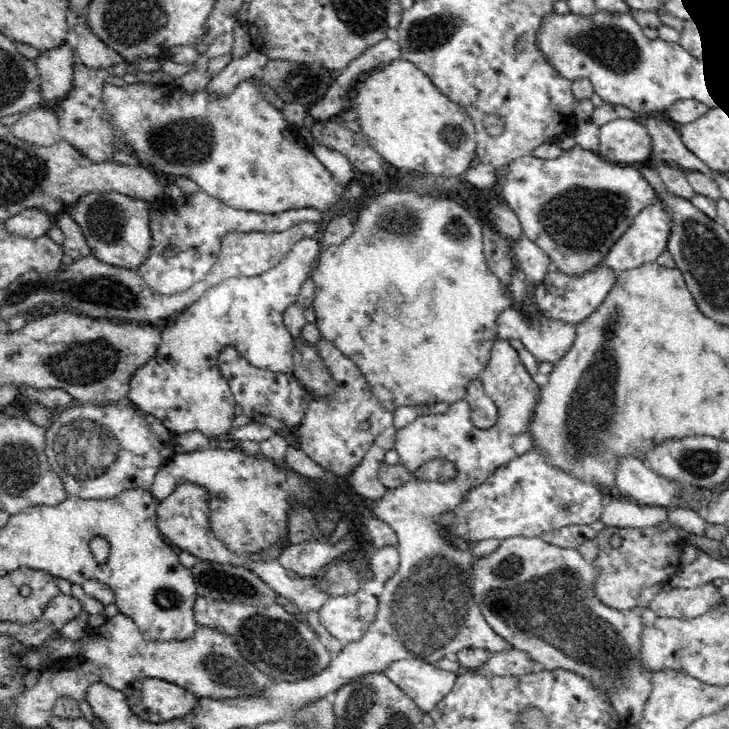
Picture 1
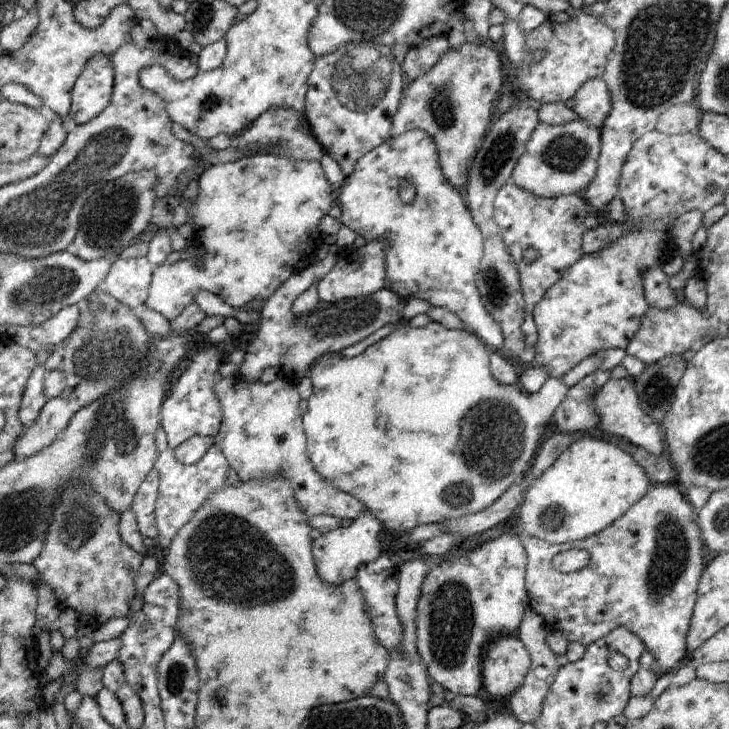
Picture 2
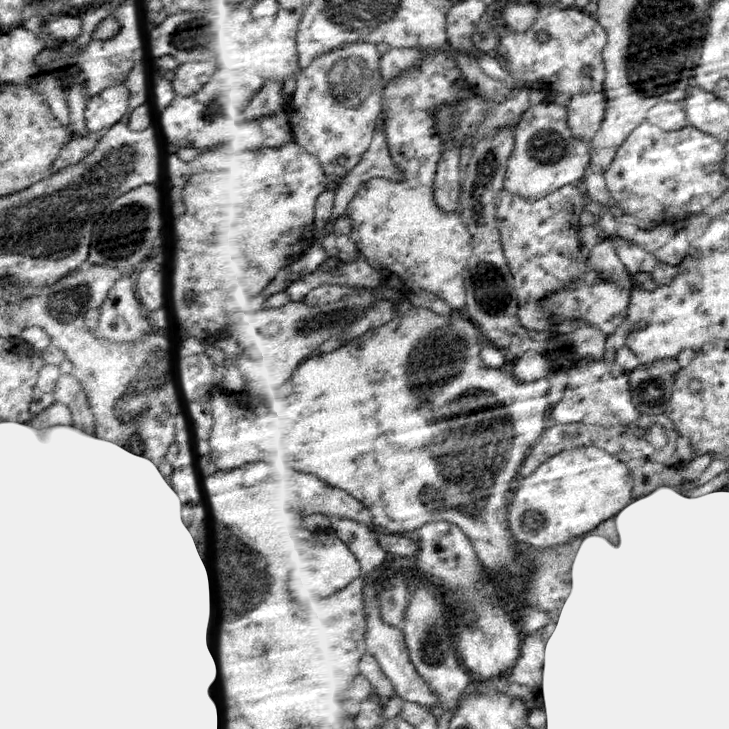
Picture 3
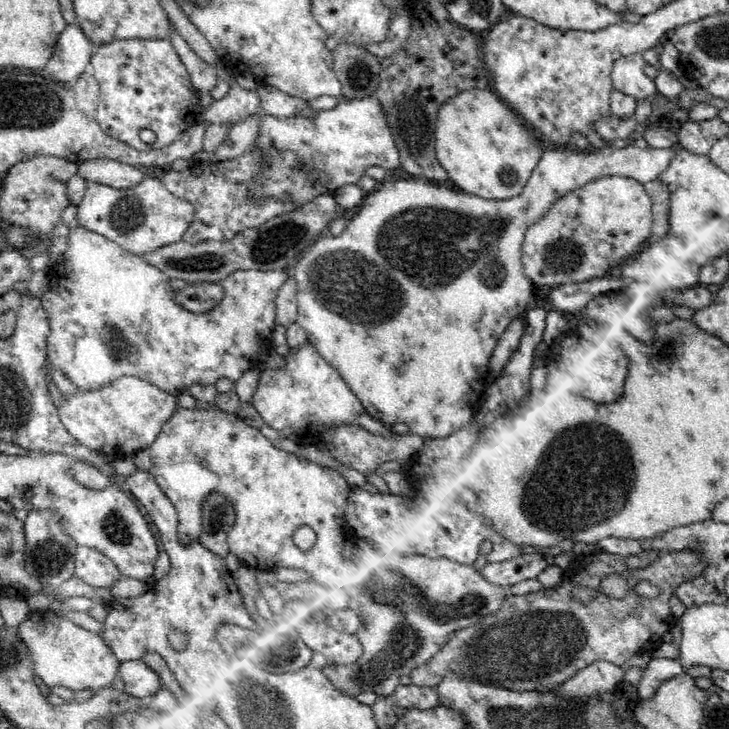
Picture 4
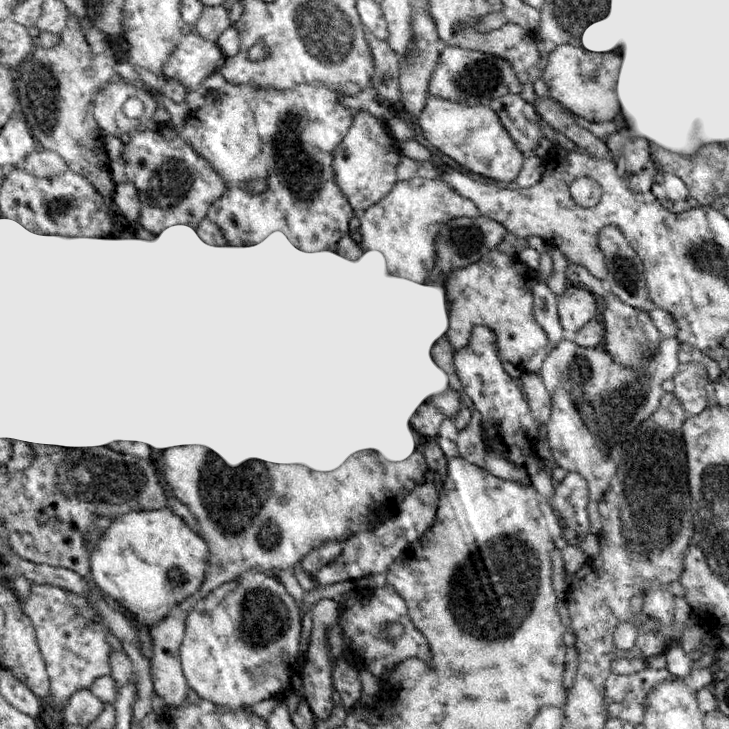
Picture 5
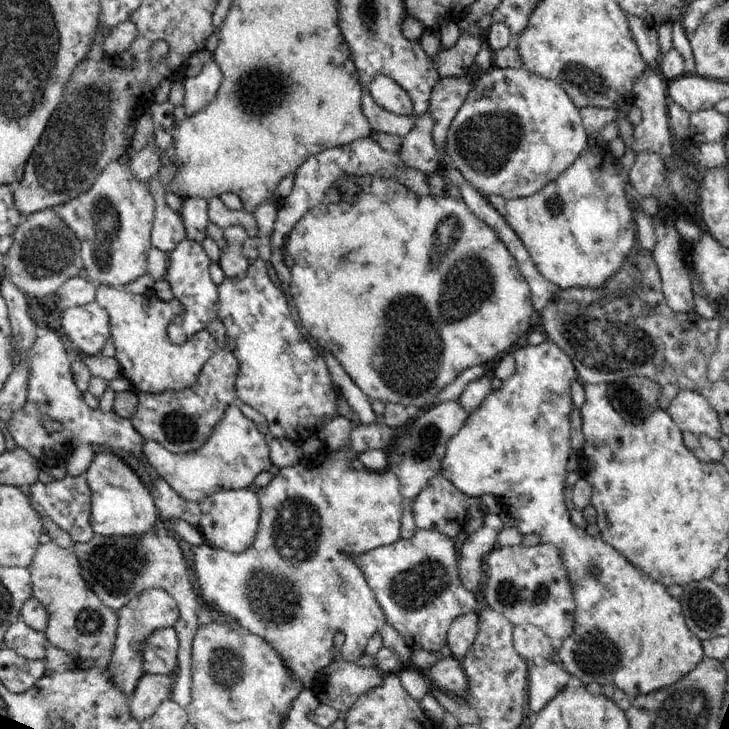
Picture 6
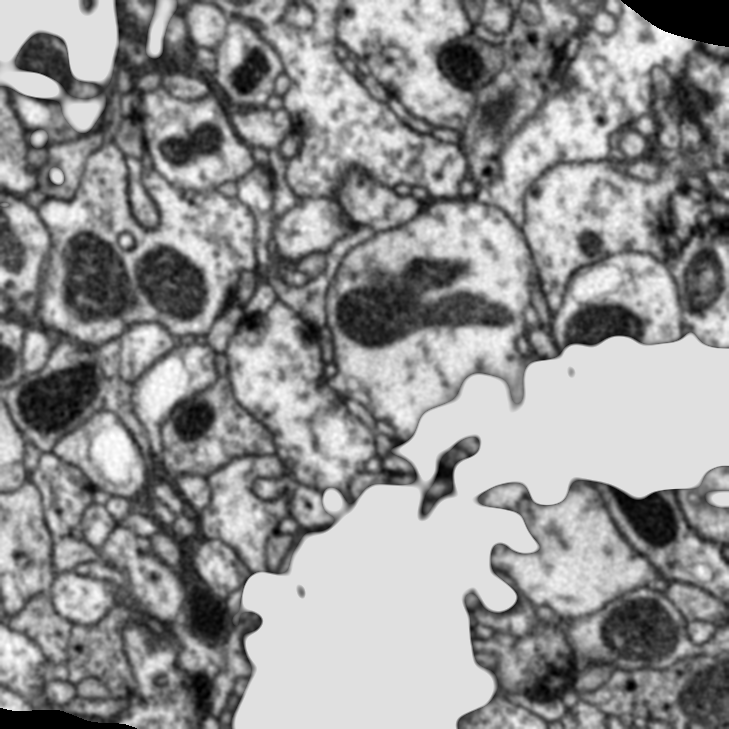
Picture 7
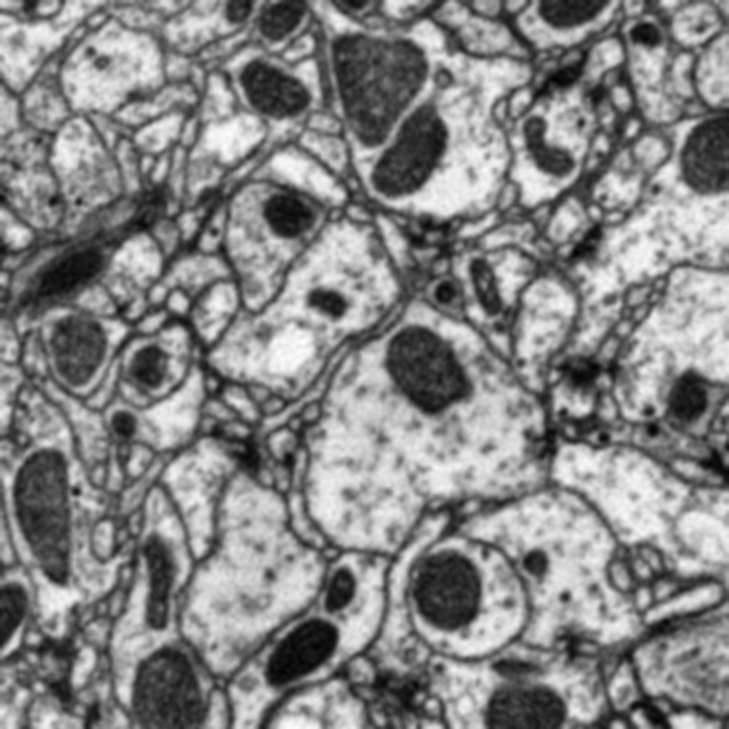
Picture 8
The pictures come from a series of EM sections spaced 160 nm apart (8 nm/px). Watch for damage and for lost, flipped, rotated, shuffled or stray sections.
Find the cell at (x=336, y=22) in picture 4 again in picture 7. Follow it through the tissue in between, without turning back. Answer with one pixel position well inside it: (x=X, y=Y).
(x=497, y=15)

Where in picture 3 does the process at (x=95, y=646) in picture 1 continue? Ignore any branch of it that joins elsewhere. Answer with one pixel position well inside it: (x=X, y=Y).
(x=29, y=241)

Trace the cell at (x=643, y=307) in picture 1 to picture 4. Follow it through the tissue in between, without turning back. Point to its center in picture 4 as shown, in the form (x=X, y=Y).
(x=539, y=484)

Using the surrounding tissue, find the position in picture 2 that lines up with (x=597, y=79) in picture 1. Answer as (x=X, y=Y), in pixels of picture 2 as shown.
(x=576, y=666)

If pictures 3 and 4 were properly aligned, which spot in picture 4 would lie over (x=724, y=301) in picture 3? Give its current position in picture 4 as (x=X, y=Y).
(x=261, y=13)

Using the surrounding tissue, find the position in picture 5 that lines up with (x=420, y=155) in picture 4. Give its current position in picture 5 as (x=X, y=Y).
(x=142, y=484)

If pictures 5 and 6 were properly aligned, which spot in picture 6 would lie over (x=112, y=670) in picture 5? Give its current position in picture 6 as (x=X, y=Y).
(x=651, y=150)

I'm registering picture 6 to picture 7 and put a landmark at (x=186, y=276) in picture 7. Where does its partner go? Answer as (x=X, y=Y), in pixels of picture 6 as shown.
(x=310, y=518)

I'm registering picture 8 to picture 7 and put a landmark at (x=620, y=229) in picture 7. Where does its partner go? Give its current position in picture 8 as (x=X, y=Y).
(x=554, y=583)

